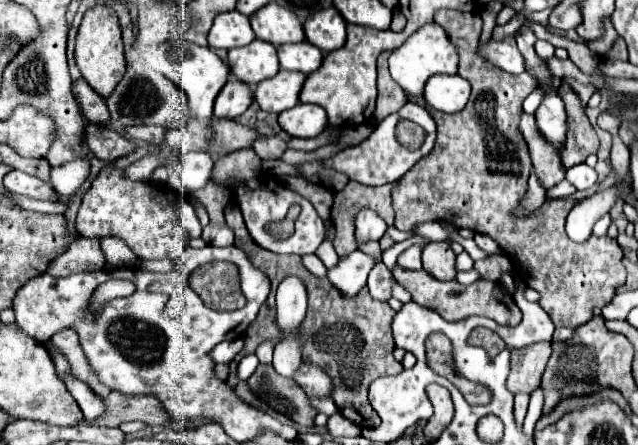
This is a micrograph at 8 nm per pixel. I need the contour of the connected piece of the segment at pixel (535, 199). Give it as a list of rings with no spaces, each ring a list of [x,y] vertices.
[[[532,171],[532,173],[530,173],[530,181],[528,181],[528,195],[526,195],[524,201],[522,201],[522,205],[520,205],[520,209],[518,209],[518,215],[528,215],[530,211],[538,209],[538,207],[544,203],[544,199],[546,199],[546,189],[542,187],[540,179],[534,177],[534,175],[536,175],[536,173]]]

